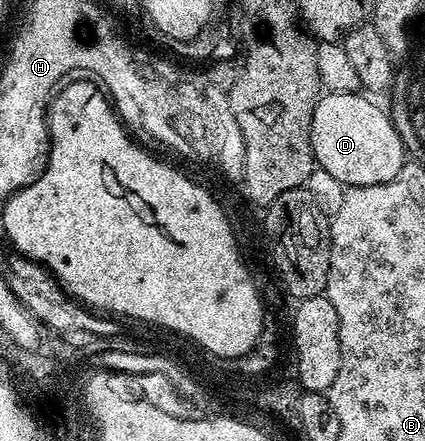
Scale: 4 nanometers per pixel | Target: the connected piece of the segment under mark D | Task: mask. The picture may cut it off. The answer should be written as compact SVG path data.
M338 91L321 94L316 102L314 117L312 118L312 148L319 170L325 171L332 179L337 179L344 187L361 187L362 185L378 185L398 177L404 168L404 143L396 132L396 127L384 116L380 107L375 107L363 94Z

